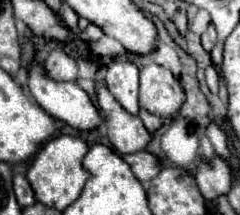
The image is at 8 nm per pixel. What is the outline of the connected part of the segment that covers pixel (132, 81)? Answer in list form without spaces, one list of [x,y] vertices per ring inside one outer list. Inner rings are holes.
[[[130,60],[110,62],[106,74],[108,90],[116,90],[116,100],[122,108],[134,116],[138,116],[138,72],[140,68]]]

